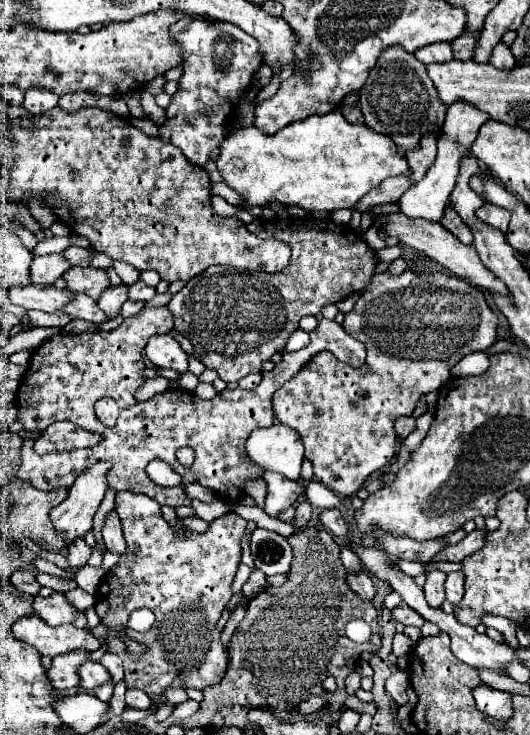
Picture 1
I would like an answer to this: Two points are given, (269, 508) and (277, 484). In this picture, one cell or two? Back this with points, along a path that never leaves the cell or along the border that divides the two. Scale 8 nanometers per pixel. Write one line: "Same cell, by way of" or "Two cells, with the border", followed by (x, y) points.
Same cell, by way of (270, 507)

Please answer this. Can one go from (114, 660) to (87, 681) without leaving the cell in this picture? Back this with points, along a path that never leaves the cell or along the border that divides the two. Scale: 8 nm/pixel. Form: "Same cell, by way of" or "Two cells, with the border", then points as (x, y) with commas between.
Two cells, with the border (100, 661), (100, 664), (102, 664), (102, 666), (105, 666), (111, 672), (112, 683)

